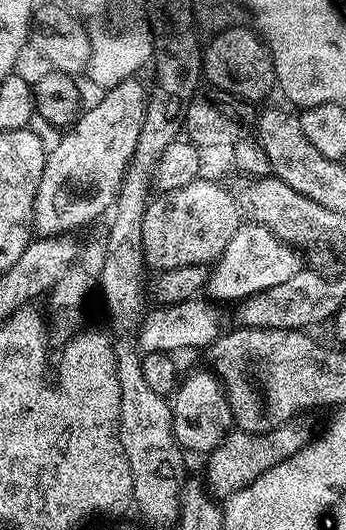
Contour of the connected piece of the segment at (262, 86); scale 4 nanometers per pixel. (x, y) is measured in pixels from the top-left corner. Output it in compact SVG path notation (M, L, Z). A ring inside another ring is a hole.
M229 27L219 30L212 42L202 49L202 77L219 91L241 101L255 103L277 88L276 71L272 62L272 51L268 48L263 36L251 28Z

